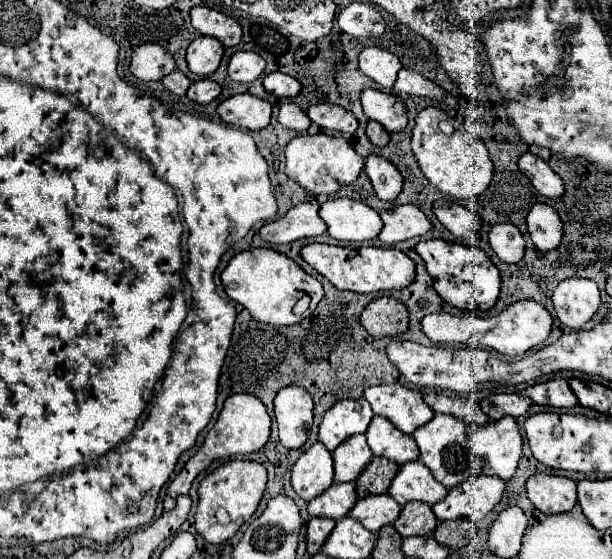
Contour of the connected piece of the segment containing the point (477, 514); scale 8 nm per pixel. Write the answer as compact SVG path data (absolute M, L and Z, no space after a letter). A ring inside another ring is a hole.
M476 476L452 488L442 502L432 506L432 510L438 520L468 518L476 522L482 520L500 502L502 494L502 480L498 480L496 476Z

